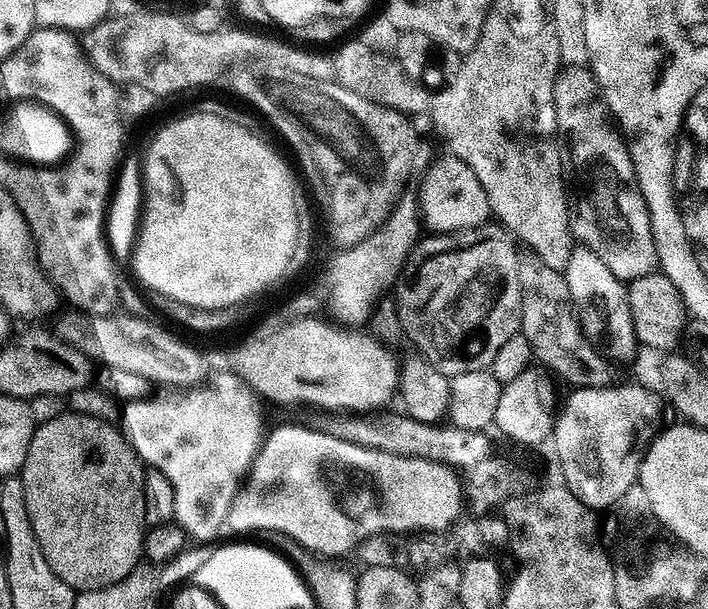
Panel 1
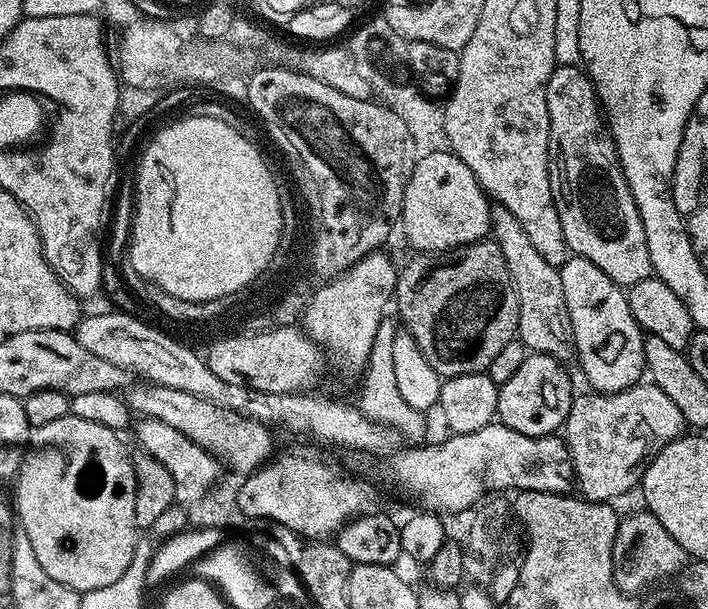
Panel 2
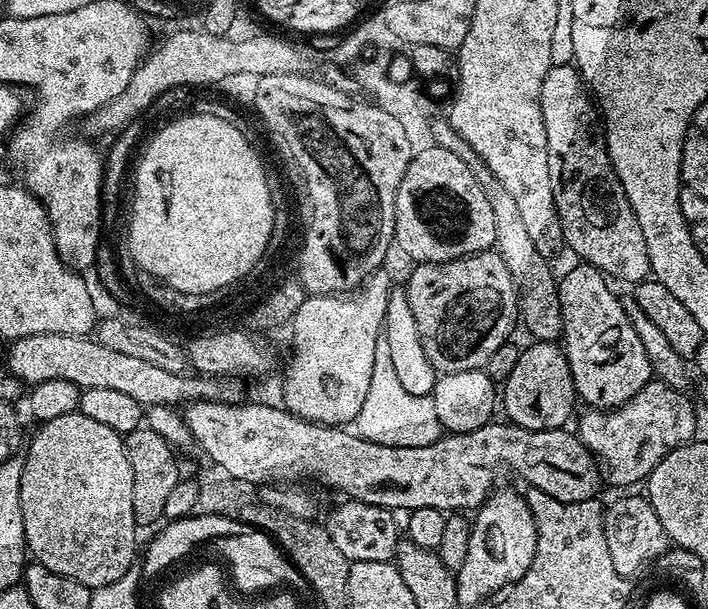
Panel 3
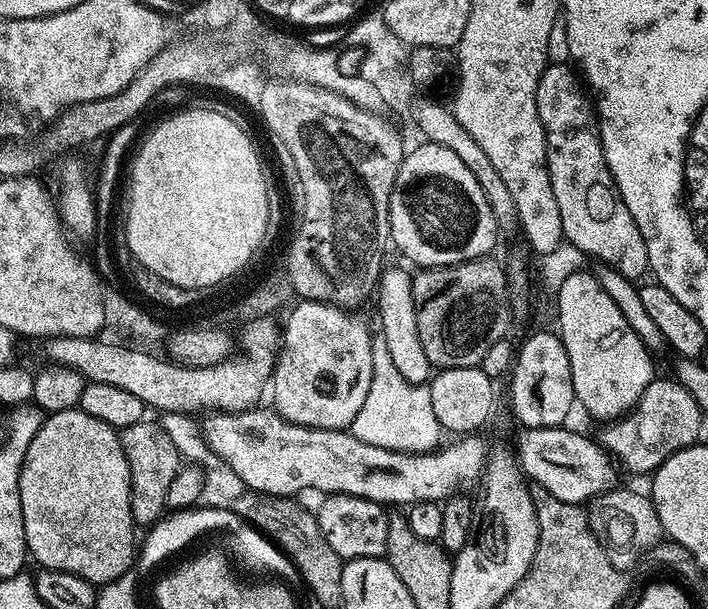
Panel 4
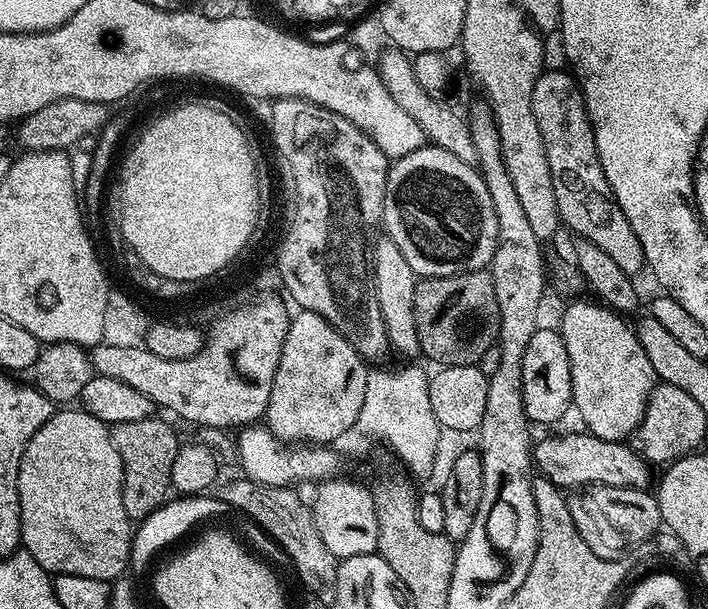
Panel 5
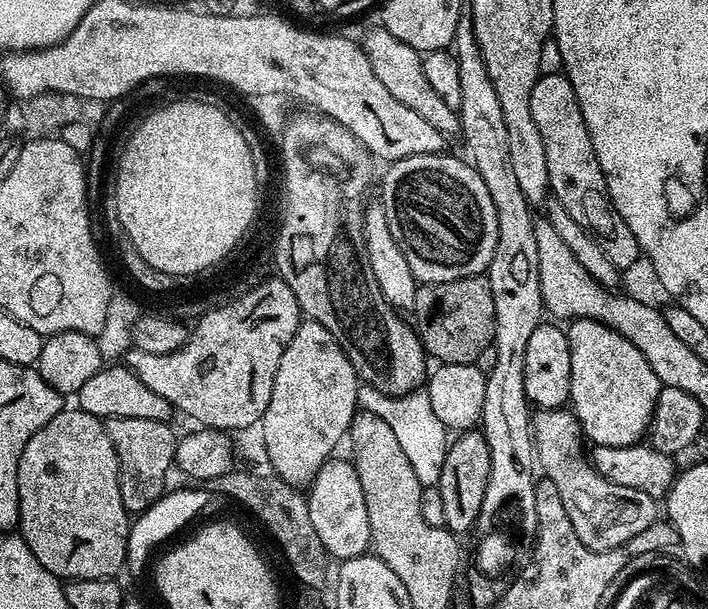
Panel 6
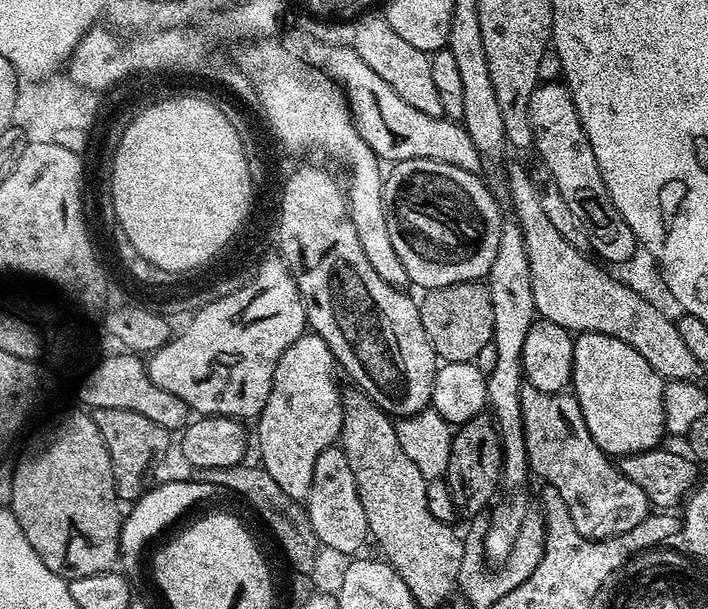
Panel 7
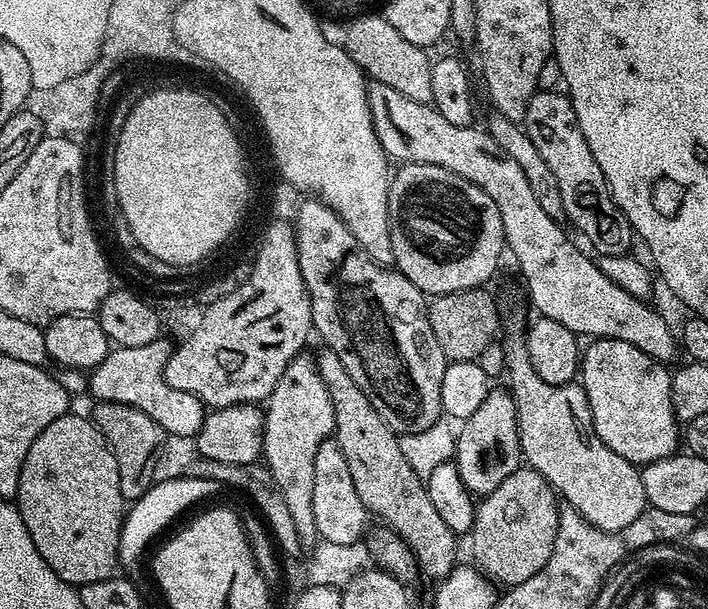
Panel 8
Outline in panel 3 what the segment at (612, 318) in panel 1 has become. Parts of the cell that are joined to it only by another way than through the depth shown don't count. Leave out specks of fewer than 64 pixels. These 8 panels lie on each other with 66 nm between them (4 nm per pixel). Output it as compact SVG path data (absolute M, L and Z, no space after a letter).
M577 263L577 268L569 270L565 276L559 277L560 309L562 310L562 347L564 357L568 359L572 381L576 387L576 395L581 401L588 403L592 410L611 410L620 408L638 390L642 390L653 379L650 358L646 358L646 350L642 350L642 342L638 334L634 334L634 326L630 326L630 318L626 318L626 310L622 310L622 302L618 296L610 294L609 277L598 271L593 264Z

